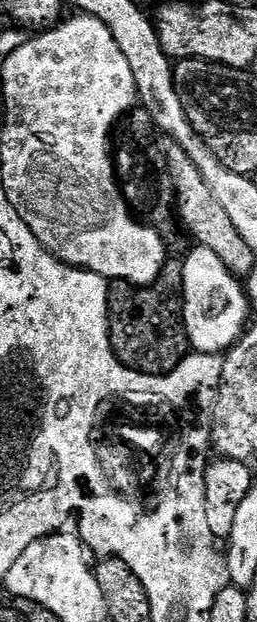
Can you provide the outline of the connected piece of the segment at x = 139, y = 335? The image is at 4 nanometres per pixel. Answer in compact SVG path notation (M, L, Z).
M171 258L168 263L168 275L174 280L166 283L165 274L158 275L154 283L147 287L135 287L125 281L110 283L110 300L108 301L108 313L110 314L110 344L120 362L142 371L146 375L166 375L170 371L177 371L183 366L182 358L191 354L190 338L186 332L186 322L182 312L182 265L181 258Z

